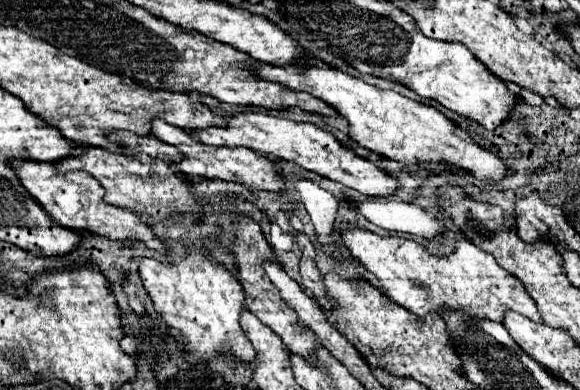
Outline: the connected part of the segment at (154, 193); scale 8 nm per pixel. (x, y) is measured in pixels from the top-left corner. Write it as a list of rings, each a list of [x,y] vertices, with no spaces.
[[[111,132],[109,138],[121,146],[121,152],[111,152],[97,146],[79,146],[81,154],[53,162],[55,170],[85,170],[105,188],[109,204],[141,214],[151,214],[161,220],[171,214],[189,214],[201,210],[195,196],[185,186],[185,178],[177,176],[179,170],[173,166],[173,162],[177,162],[181,154],[173,146],[153,136],[135,136],[133,132]]]

